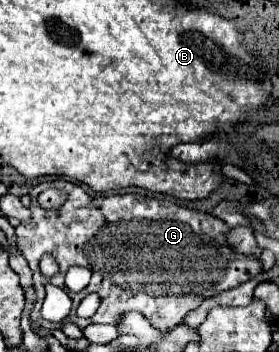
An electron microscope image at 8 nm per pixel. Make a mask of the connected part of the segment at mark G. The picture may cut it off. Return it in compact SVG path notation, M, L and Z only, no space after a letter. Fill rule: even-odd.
M62 179L32 187L30 197L32 217L16 227L16 239L34 273L36 301L28 317L30 325L38 325L50 333L54 329L62 329L66 323L76 323L80 329L92 323L120 323L122 315L128 311L140 311L156 329L170 331L180 325L180 319L188 311L196 309L204 299L226 289L234 289L262 271L262 263L258 259L240 255L228 247L224 233L230 227L226 223L208 213L180 207L168 199L154 199L138 193L92 197L80 185ZM49 187L68 193L68 201L56 211L46 211L36 203L38 193ZM110 217L116 217L116 223L110 223ZM44 253L52 253L60 267L60 273L52 279L42 277L38 269ZM72 265L88 267L92 271L92 281L86 291L68 291L74 305L64 323L48 323L40 315L44 285L52 281L52 285L64 289L64 275ZM94 291L100 295L102 303L94 317L80 319L76 315L78 303Z

